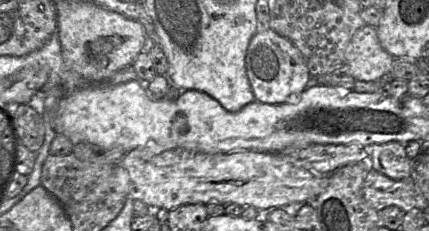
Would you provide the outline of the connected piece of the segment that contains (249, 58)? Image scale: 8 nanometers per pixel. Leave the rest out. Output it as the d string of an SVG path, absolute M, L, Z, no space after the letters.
M260 27L251 38L245 56L245 66L255 100L261 103L296 102L313 78L299 49L289 39L269 27Z

